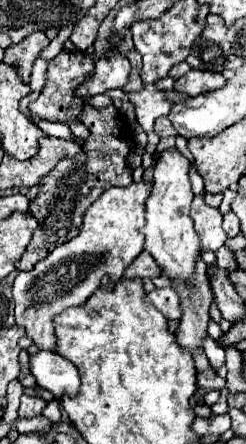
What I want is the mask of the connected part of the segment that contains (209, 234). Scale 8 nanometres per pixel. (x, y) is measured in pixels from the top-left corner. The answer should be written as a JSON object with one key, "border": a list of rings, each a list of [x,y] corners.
{"border":[[[196,195],[190,215],[194,219],[202,251],[220,249],[226,241],[226,235],[224,235],[224,229],[222,229],[222,213],[218,209],[208,207],[204,203],[204,195]]]}

